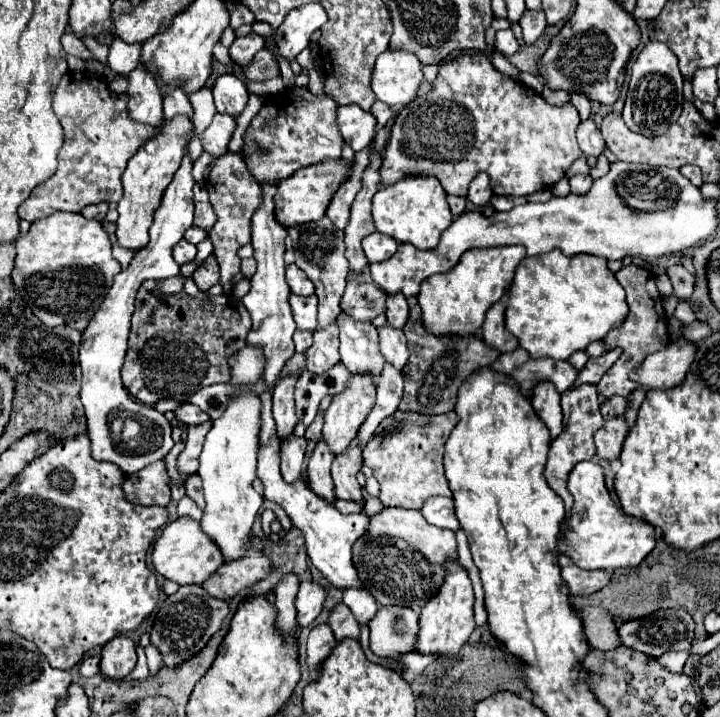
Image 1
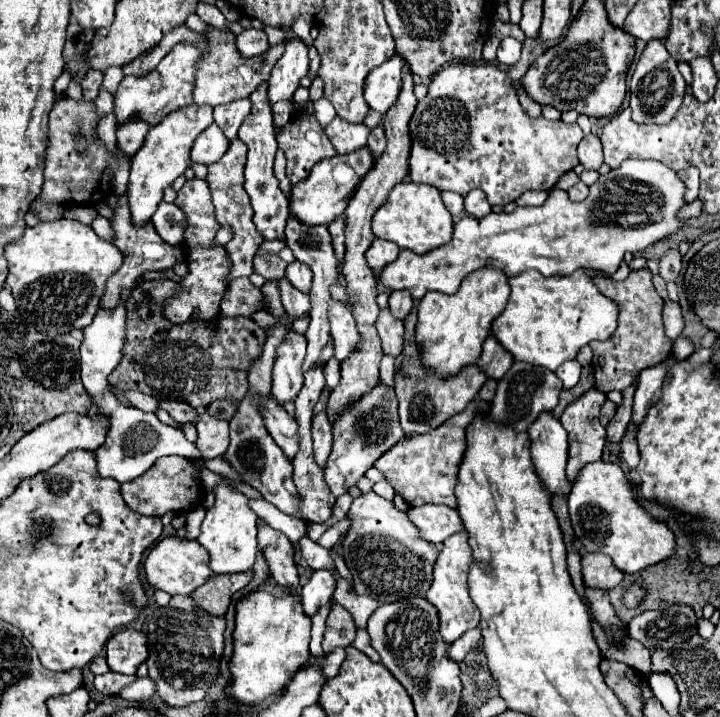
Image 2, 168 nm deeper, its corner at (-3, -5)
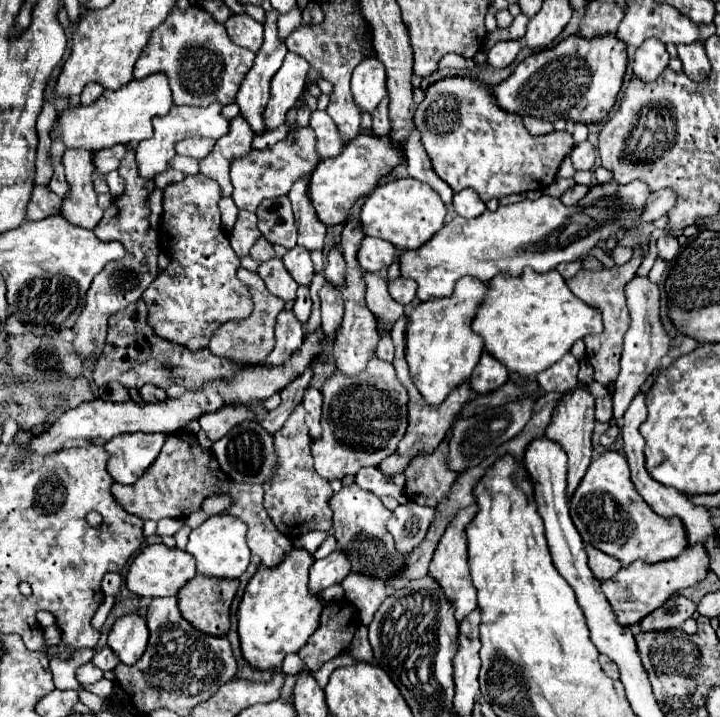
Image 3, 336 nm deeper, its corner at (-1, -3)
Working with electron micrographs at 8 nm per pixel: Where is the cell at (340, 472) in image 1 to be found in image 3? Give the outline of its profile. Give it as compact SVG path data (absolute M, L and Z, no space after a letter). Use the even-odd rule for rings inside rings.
M373 357L361 375L345 377L333 373L321 389L323 393L323 435L311 443L315 471L327 481L341 481L363 467L379 463L395 453L407 429L407 393L395 377L391 363Z

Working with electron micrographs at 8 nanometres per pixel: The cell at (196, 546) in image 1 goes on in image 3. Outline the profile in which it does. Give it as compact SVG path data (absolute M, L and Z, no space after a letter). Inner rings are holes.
M163 543L159 545L147 545L131 563L129 567L129 575L125 579L127 587L141 595L141 597L169 597L169 595L177 595L179 589L191 581L195 577L197 569L195 569L195 561L191 557L191 553L181 551L177 547L167 547Z

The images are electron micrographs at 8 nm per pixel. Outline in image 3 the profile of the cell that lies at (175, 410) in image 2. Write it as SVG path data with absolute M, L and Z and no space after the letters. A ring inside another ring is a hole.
M145 385L145 387L141 387L141 397L143 397L143 401L165 401L167 399L167 393L163 391L163 389L157 389L155 385Z

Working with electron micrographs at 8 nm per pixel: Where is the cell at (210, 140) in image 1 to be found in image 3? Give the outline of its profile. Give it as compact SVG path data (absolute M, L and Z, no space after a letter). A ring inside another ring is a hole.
M189 137L189 139L177 143L177 155L203 159L213 151L215 143L217 143L217 139L213 139L213 137Z

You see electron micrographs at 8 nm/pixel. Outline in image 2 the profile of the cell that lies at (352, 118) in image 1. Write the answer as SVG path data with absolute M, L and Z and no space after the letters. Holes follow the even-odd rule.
M335 117L327 127L323 127L323 131L327 133L327 137L333 143L337 153L351 153L359 147L365 147L367 137L371 133L371 129L367 125L363 125L363 123L353 125L339 117Z

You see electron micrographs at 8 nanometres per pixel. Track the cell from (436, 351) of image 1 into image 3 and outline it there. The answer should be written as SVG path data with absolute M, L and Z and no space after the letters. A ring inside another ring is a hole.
M403 315L403 317L397 321L397 325L393 325L391 337L393 337L393 345L395 345L393 367L395 367L395 371L397 371L397 379L401 381L401 385L403 385L403 387L407 389L407 393L409 393L409 403L407 403L409 427L407 427L407 431L405 431L405 437L401 439L397 451L395 451L393 455L389 455L389 457L379 465L379 469L381 469L383 473L403 473L405 465L407 465L417 453L431 453L431 451L441 443L441 439L445 437L445 433L447 433L449 425L453 423L455 415L457 415L457 413L461 411L461 407L469 401L469 395L471 395L471 391L473 391L471 385L469 385L469 381L465 381L465 383L461 383L459 387L455 387L439 407L429 405L429 403L423 399L423 395L419 393L419 389L415 387L415 383L413 383L413 379L411 379L411 375L409 375L409 369L407 369L407 361L405 361L405 327L407 327L407 317Z

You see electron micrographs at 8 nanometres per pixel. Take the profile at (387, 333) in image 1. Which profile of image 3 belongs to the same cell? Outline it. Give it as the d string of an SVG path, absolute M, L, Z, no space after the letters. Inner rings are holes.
M365 273L367 281L367 307L375 315L381 329L391 329L403 315L403 305L397 305L387 293L387 281L379 275Z

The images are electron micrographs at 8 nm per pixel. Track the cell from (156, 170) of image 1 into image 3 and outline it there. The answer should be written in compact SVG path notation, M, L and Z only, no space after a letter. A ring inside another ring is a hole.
M215 101L209 107L179 107L173 105L173 109L165 115L165 117L155 117L153 119L153 137L141 141L135 147L135 159L137 159L137 167L139 167L139 175L143 179L155 179L157 175L165 173L167 169L171 169L171 159L177 155L175 153L175 143L187 137L213 137L219 139L227 133L229 129L229 121L225 121L221 117L221 105Z

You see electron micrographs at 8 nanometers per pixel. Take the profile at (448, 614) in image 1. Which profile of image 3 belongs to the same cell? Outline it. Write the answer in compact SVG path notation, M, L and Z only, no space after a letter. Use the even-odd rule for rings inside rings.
M475 505L463 509L457 513L457 517L449 523L449 527L445 529L437 549L435 549L435 555L431 559L431 565L429 565L429 575L439 583L439 587L443 589L447 601L453 605L455 609L455 619L461 623L473 609L477 609L477 595L475 595L475 589L469 581L469 569L467 569L467 537L465 537L465 527L467 523L475 517Z

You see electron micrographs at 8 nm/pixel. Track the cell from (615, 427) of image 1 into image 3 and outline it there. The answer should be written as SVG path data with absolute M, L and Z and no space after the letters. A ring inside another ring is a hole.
M635 277L625 287L627 307L631 313L631 327L625 335L623 343L623 357L621 357L621 373L615 381L613 389L613 409L615 409L615 421L621 423L623 413L627 411L631 399L639 393L641 385L645 383L649 373L655 373L661 367L661 357L669 351L669 335L661 323L661 291L655 283L651 283L647 277Z

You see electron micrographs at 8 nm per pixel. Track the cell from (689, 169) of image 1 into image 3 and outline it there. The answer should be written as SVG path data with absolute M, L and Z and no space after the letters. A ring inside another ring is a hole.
M659 189L659 191L651 193L651 197L645 205L645 213L641 215L641 223L659 219L675 205L675 201L677 201L677 193L673 189Z

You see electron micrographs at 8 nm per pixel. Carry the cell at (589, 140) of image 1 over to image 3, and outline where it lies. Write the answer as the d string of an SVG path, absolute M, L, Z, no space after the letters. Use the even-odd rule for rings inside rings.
M583 141L583 143L579 143L579 145L573 147L571 159L573 159L575 169L589 171L589 169L593 169L593 165L597 161L597 151L595 151L595 147L589 141Z

